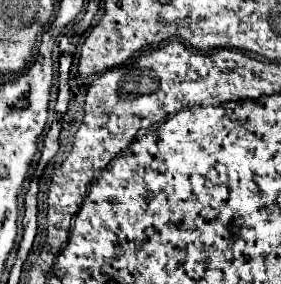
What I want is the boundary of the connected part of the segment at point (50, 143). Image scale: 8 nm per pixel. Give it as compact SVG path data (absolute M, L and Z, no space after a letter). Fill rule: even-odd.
M54 122L44 138L44 150L42 150L42 158L38 162L38 168L44 168L48 164L48 160L58 152L58 134L60 134L60 126L58 126L58 122Z

